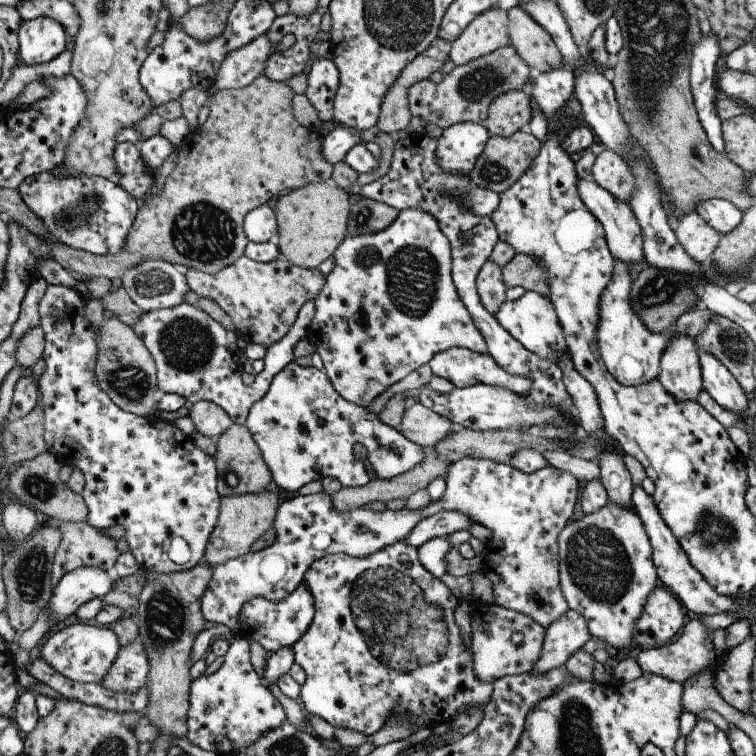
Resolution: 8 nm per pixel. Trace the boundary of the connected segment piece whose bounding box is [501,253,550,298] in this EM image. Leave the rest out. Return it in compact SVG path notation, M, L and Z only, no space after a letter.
M516 253L501 271L506 288L522 286L526 291L538 291L549 298L545 270L531 256Z

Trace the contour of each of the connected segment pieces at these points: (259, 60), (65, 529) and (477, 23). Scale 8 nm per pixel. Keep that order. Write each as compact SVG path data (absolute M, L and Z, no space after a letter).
M267 34L232 51L217 72L215 88L218 90L241 89L254 82L254 79L262 74L270 51L271 42Z
M62 521L58 528L62 540L59 542L53 558L53 571L51 572L51 583L53 588L60 582L60 579L69 572L80 567L100 567L102 570L111 573L114 564L121 554L116 547L117 540L106 535L101 529L94 528L86 521Z
M491 8L479 14L460 36L451 42L450 58L456 65L465 65L474 59L484 57L499 48L509 44L508 26L509 20L507 11L499 8Z

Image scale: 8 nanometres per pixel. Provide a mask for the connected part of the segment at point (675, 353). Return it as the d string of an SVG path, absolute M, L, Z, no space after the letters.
M675 332L669 338L660 359L657 379L678 400L697 400L703 389L703 378L697 344L690 335Z

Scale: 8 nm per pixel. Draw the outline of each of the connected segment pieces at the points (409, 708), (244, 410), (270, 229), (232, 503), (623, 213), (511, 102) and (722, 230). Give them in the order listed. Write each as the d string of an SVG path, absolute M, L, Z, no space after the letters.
M404 540L387 546L374 554L365 557L353 557L344 553L334 553L316 559L304 573L303 583L307 586L314 601L315 613L302 635L302 638L293 644L295 662L307 674L306 682L301 686L303 708L306 712L319 716L336 729L345 728L359 732L363 735L373 735L381 730L385 722L401 711L403 716L418 729L434 726L452 721L456 714L463 711L466 706L477 706L483 709L491 699L493 683L480 682L473 669L473 652L463 641L460 627L455 623L454 613L457 610L458 598L444 585L439 577L435 577L426 570L419 561L417 549L407 545Z
M184 301L173 309L143 312L131 327L154 357L158 390L166 394L179 394L193 403L213 402L224 409L232 423L242 426L252 405L266 396L274 376L294 361L294 346L299 340L306 338L314 313L315 301L305 302L288 334L268 347L263 359L265 367L251 386L242 383L244 368L240 362L241 351L236 345L238 334L225 329L200 307Z
M267 204L251 210L244 219L243 229L249 241L265 243L278 234L276 211Z
M274 486L264 488L259 493L240 493L221 497L219 517L211 532L204 561L210 563L214 568L227 560L250 552L250 546L254 544L254 541L272 528L276 521L278 507L278 489Z
M579 179L578 186L580 198L587 209L602 223L608 248L615 260L630 266L643 262L643 234L632 209L598 186L594 180Z
M513 90L494 99L482 125L490 134L509 137L516 131L526 129L530 119L529 96L524 90Z
M726 199L700 201L695 210L714 230L721 235L729 233L740 224L744 213Z

